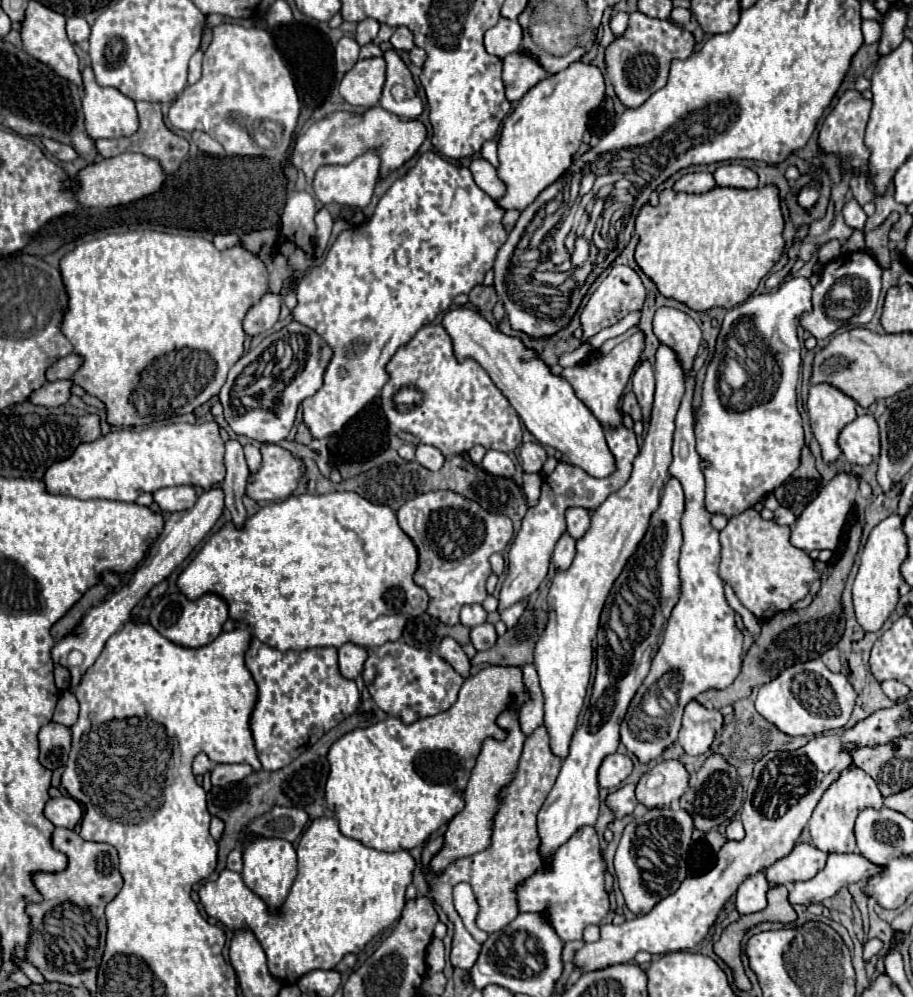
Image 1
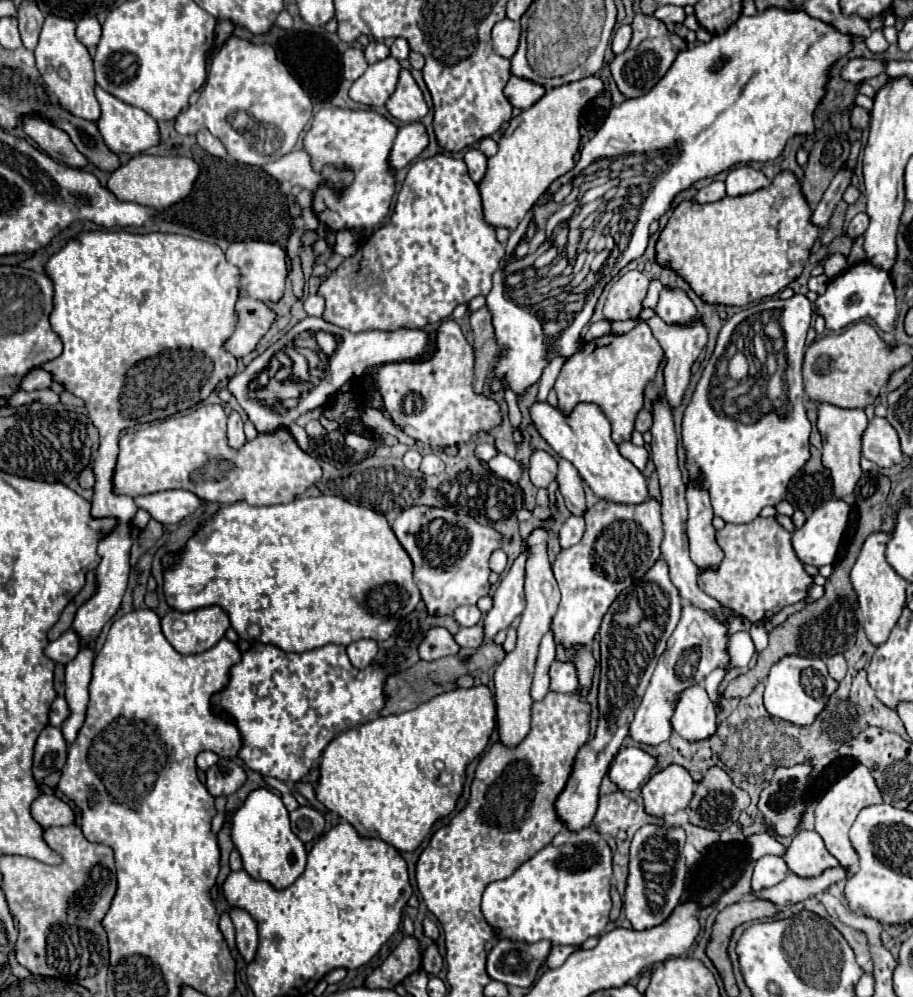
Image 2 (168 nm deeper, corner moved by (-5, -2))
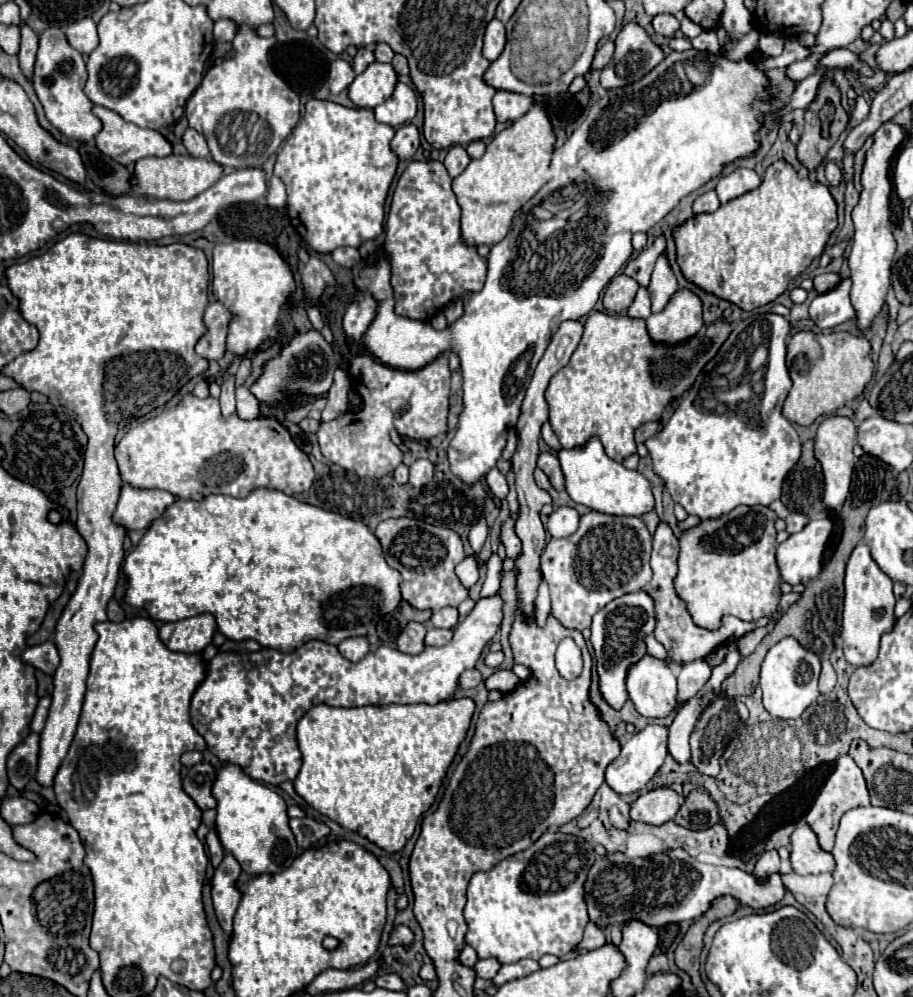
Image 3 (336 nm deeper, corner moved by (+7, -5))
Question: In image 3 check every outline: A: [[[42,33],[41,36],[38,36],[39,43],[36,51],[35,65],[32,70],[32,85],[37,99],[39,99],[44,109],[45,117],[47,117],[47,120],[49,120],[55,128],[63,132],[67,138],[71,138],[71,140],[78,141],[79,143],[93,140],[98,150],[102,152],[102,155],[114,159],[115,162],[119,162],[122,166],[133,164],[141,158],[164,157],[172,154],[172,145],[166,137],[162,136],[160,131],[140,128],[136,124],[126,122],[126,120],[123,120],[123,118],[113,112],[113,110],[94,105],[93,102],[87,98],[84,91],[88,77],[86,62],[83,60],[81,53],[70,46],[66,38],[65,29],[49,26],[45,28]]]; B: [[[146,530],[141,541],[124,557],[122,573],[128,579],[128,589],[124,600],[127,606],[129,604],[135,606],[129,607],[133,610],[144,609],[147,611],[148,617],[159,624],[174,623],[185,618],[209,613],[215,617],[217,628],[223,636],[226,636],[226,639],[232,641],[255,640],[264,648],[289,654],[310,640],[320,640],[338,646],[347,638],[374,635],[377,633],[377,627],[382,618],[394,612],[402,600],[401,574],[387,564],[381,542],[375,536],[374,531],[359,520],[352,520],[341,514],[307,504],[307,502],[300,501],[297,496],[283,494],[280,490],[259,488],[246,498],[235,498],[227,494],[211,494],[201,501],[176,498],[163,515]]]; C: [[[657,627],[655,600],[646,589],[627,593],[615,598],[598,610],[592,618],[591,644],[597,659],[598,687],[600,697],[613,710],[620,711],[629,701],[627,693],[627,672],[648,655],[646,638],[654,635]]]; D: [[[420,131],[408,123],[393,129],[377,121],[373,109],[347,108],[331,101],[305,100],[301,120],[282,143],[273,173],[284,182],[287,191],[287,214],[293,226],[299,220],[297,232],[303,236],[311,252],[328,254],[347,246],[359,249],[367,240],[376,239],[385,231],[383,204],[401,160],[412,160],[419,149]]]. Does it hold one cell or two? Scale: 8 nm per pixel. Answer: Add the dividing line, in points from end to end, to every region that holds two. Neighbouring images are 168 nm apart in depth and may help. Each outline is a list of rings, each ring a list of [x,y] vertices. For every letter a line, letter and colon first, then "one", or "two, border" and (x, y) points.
A: two, border (93, 104), (91, 111), (101, 122), (101, 127), (93, 140)
B: one
C: one
D: two, border (396, 129), (390, 139), (389, 147), (399, 161)

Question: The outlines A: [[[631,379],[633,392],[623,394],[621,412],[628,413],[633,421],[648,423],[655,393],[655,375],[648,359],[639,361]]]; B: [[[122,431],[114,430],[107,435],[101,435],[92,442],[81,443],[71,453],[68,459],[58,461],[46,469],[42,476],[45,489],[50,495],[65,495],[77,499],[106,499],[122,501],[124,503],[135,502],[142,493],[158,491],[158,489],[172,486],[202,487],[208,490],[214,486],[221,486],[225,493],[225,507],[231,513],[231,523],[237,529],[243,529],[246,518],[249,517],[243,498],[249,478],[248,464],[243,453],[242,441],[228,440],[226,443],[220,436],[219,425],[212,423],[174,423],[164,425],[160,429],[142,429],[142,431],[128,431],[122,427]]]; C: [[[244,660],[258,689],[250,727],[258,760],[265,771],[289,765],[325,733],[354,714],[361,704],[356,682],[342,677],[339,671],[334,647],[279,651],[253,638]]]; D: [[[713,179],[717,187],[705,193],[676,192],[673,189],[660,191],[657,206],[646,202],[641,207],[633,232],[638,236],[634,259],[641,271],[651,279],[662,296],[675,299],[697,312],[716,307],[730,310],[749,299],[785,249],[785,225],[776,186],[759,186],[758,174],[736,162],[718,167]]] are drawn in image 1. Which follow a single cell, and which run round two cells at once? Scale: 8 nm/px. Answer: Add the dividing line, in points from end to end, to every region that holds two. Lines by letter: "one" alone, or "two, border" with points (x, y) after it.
A: two, border (633, 391), (638, 405), (643, 419)
B: two, border (225, 443), (223, 458), (225, 473), (220, 485)
C: one
D: two, border (717, 186), (734, 186), (736, 188), (753, 188), (758, 186)

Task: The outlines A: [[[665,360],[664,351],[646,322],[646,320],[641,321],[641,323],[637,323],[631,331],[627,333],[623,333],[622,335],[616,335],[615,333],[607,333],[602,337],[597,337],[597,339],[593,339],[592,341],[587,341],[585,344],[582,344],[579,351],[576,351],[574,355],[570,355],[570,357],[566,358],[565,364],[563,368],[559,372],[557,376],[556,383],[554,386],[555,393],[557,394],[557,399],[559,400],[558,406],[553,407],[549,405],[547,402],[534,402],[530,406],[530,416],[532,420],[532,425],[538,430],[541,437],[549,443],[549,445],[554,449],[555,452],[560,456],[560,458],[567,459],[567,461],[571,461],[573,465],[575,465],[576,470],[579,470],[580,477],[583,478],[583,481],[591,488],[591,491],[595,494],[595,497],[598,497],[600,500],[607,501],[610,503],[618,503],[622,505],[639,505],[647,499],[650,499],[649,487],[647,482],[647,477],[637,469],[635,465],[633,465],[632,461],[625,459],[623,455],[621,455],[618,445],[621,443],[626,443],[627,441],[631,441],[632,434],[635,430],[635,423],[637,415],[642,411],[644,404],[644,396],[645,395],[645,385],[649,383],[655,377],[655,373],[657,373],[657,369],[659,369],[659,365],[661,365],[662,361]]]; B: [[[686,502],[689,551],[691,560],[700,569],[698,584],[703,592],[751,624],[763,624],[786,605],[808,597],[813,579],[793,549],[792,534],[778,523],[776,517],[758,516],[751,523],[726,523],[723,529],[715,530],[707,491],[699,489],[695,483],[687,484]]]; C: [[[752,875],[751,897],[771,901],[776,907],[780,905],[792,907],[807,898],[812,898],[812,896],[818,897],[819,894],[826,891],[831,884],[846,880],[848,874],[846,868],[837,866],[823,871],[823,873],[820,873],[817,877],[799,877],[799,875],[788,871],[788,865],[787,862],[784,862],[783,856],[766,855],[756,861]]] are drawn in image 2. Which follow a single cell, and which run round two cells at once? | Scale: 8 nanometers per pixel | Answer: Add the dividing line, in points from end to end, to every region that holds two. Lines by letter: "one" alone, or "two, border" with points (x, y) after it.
A: two, border (558, 406), (567, 413), (577, 403), (596, 404), (608, 420), (611, 438), (617, 445)
B: two, border (716, 530), (715, 539), (722, 551), (722, 558), (714, 569), (700, 571)
C: two, border (790, 872), (773, 886), (752, 891)

